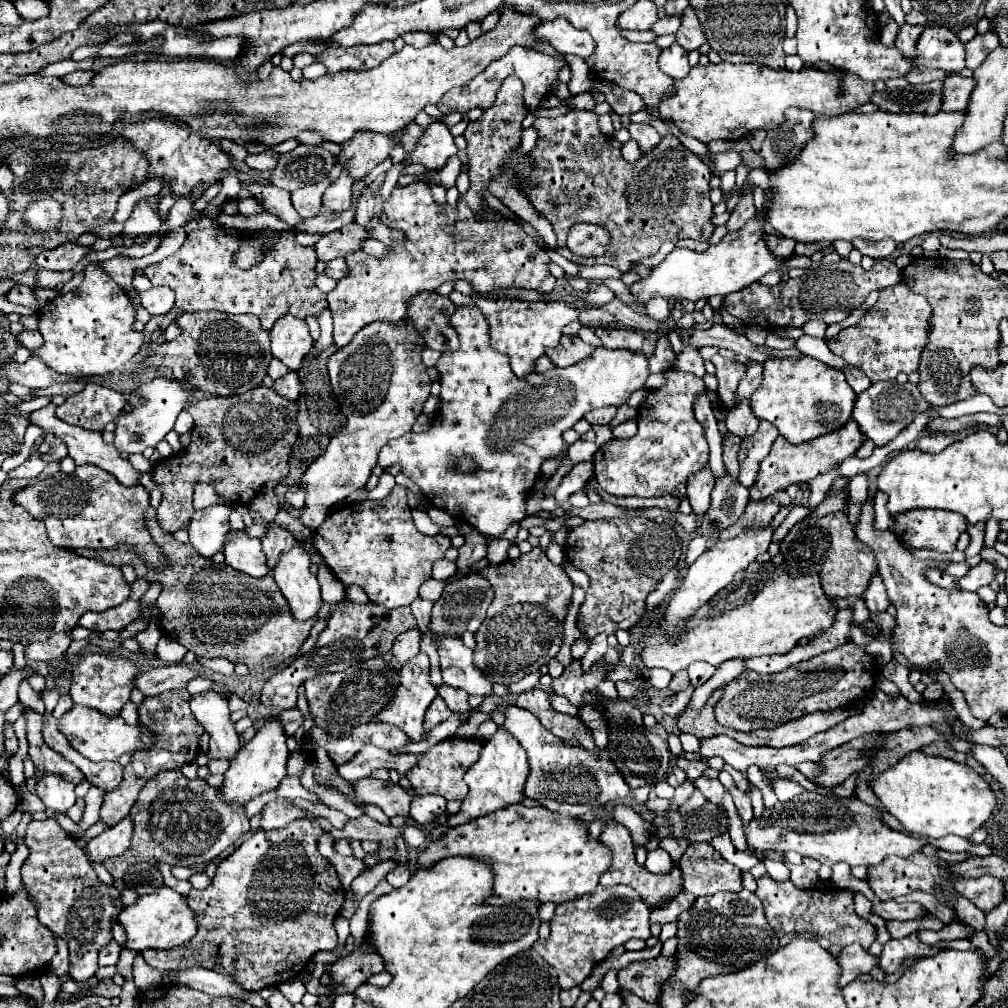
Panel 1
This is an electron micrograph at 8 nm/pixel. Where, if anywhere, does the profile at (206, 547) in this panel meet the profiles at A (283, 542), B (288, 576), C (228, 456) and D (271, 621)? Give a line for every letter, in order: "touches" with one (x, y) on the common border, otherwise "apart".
A: apart
B: apart
C: touches (189, 520)
D: touches (198, 552)

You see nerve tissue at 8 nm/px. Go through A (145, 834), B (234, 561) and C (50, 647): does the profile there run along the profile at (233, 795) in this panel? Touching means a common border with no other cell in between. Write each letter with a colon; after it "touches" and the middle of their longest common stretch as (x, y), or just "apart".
A: touches (225, 802)
B: apart
C: apart

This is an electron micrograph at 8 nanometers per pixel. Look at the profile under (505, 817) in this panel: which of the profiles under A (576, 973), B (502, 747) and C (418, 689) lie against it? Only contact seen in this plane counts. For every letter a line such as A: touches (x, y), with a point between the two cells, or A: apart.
A: touches (579, 897)
B: touches (473, 818)
C: apart

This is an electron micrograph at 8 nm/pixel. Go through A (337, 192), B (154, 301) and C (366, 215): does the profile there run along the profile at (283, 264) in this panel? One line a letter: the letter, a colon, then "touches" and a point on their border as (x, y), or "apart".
A: apart
B: touches (170, 289)
C: apart

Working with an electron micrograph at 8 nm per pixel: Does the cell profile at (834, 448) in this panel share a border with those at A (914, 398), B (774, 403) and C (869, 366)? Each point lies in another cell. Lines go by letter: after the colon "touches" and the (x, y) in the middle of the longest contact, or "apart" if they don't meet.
A: touches (858, 426)
B: touches (814, 438)
C: apart

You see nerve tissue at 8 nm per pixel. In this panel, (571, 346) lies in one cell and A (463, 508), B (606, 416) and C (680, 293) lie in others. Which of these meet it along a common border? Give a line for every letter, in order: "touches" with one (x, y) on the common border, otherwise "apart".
A: touches (576, 362)
B: apart
C: apart

